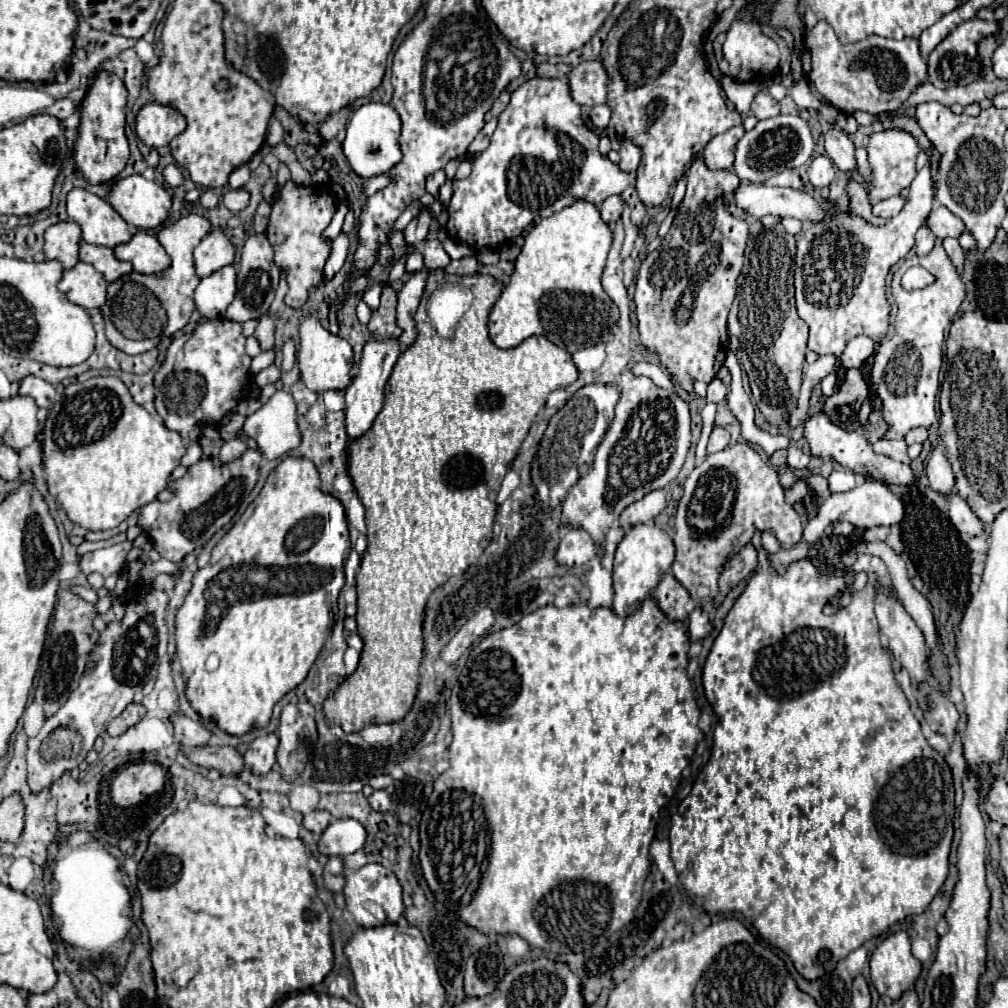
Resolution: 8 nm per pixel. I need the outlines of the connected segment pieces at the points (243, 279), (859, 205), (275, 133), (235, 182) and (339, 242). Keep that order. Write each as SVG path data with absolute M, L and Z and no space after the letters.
M264 233L248 237L242 249L242 261L240 261L240 271L238 271L238 291L234 297L234 303L230 303L226 317L232 321L250 321L256 319L258 315L264 315L274 301L274 293L278 289L278 279L280 279L280 269L274 263L274 249L270 247L270 241L266 239Z
M850 181L850 183L846 185L846 191L848 191L848 195L850 195L850 211L852 211L854 215L864 217L864 219L866 219L868 223L872 223L872 225L884 225L884 223L886 223L886 221L878 219L878 217L872 213L872 205L870 205L870 199L868 199L868 193L866 193L864 185L860 185L860 183L856 183L856 181Z
M272 117L272 121L270 121L266 143L268 143L270 147L276 147L278 143L284 143L284 129L282 129L282 125L276 121L276 117Z
M242 165L236 171L232 171L232 175L228 179L228 185L230 185L230 189L240 189L248 181L250 181L250 169L248 169L248 165Z
M340 233L332 243L332 253L330 253L330 259L326 261L326 267L324 267L326 281L330 281L334 277L334 273L340 271L340 267L344 265L346 255L348 255L348 247L350 247L350 241L346 239L346 233Z

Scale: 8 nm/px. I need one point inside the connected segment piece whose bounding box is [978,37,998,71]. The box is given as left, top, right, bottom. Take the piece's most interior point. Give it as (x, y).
(986, 48)

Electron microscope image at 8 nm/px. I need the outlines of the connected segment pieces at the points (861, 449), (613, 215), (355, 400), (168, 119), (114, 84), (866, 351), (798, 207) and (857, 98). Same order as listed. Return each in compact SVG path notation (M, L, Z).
M814 413L806 419L806 431L804 437L810 443L810 451L816 457L830 457L836 463L840 463L844 469L850 469L858 475L866 475L870 479L882 479L886 485L902 485L902 487L910 487L916 477L910 469L910 465L904 465L900 461L894 461L886 455L878 455L874 453L872 445L868 443L868 439L864 437L862 431L844 431L840 427L836 427L824 413Z
M612 195L610 199L606 199L606 201L602 203L600 213L602 213L602 219L604 219L606 223L618 221L618 219L620 219L620 213L622 213L622 199L620 199L618 195Z
M388 339L388 341L368 341L364 345L364 353L358 365L358 375L354 377L354 383L346 389L346 433L348 439L360 439L374 423L376 415L380 413L382 405L384 405L384 387L390 379L392 367L398 359L398 355L402 353L402 347L398 343L398 339Z
M148 103L140 109L136 117L136 133L148 147L164 147L174 137L178 137L186 129L184 117L172 109L164 107L160 103Z
M100 71L96 75L86 97L82 99L82 105L80 105L82 121L78 127L74 161L90 185L102 185L102 183L112 181L114 177L118 177L122 173L122 169L126 167L126 163L130 159L128 139L124 133L126 99L128 99L128 91L126 91L124 81L118 75L106 73L106 71Z
M854 337L842 353L842 367L860 369L872 353L874 353L874 343L868 337Z
M740 183L730 203L740 207L744 213L760 219L764 215L778 215L778 217L796 217L800 221L818 221L824 217L824 211L820 209L820 203L796 189L784 189L784 187L770 187L762 183Z
M818 21L816 27L806 33L804 47L802 47L802 65L804 65L806 79L816 87L822 99L842 113L854 113L854 111L866 111L870 115L892 113L898 107L902 107L902 103L916 91L916 87L928 81L926 59L920 53L918 39L906 37L902 41L896 41L896 39L870 35L858 43L844 45L838 41L834 29L826 21Z

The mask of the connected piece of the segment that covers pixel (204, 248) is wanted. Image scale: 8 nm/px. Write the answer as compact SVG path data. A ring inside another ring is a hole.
M222 229L208 233L194 249L194 267L200 279L212 275L214 271L226 265L232 265L232 261L234 261L234 245L230 243L230 239L224 235Z

